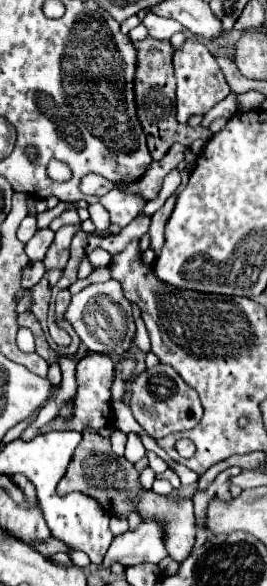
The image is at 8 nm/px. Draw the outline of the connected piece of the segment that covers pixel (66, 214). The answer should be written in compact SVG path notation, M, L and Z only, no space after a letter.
M69 209L69 211L63 211L55 221L53 221L53 227L63 227L63 225L79 225L81 219L77 215L75 209Z

